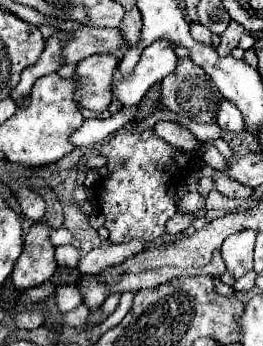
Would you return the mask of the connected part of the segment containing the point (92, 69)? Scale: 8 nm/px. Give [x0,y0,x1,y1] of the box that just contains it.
[75,53,119,113]

